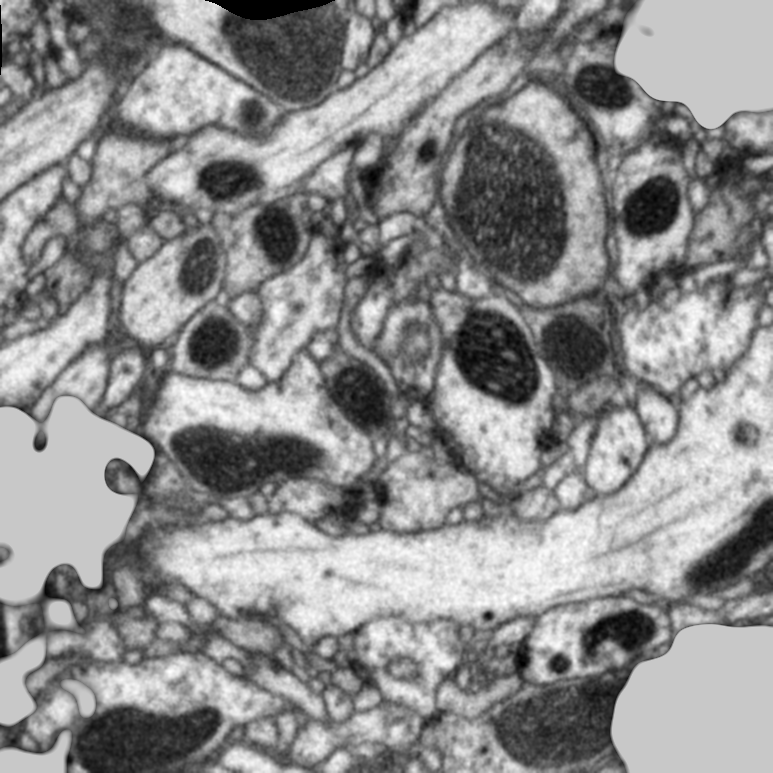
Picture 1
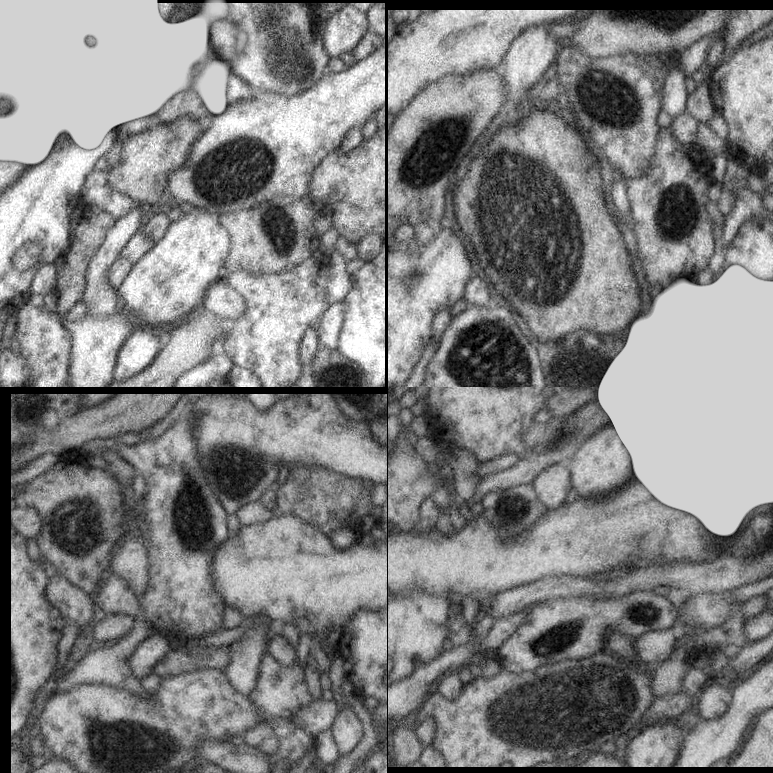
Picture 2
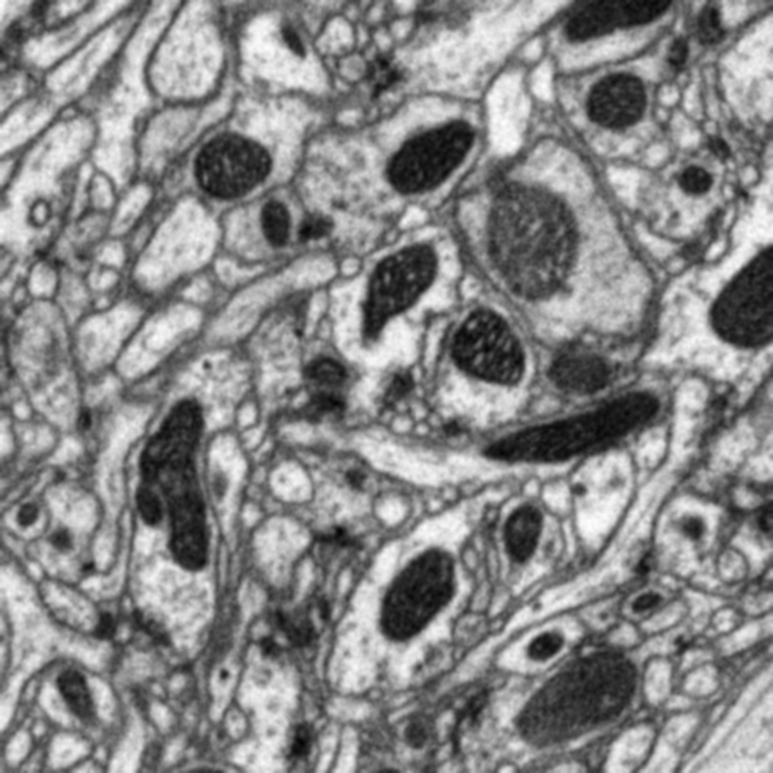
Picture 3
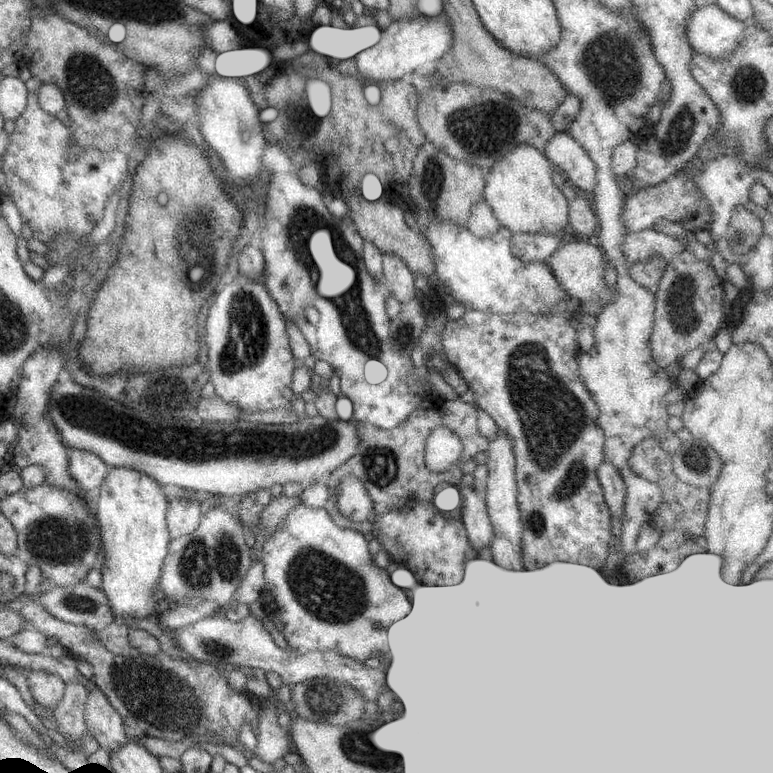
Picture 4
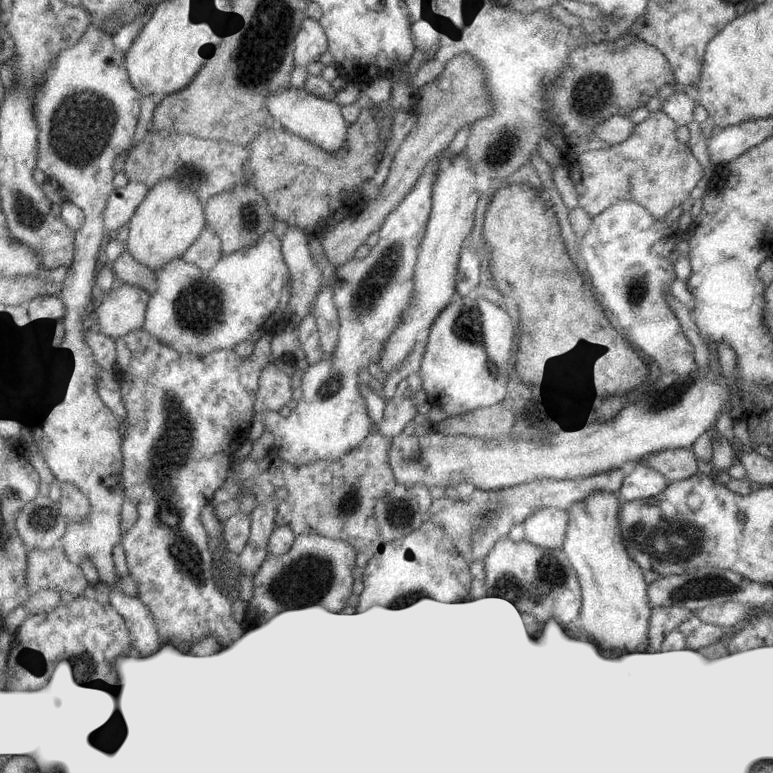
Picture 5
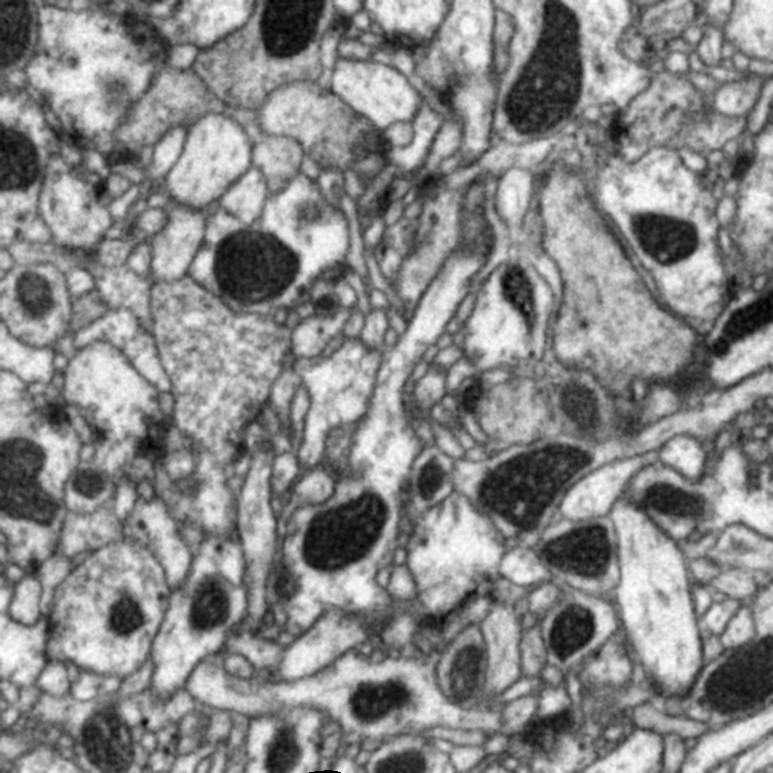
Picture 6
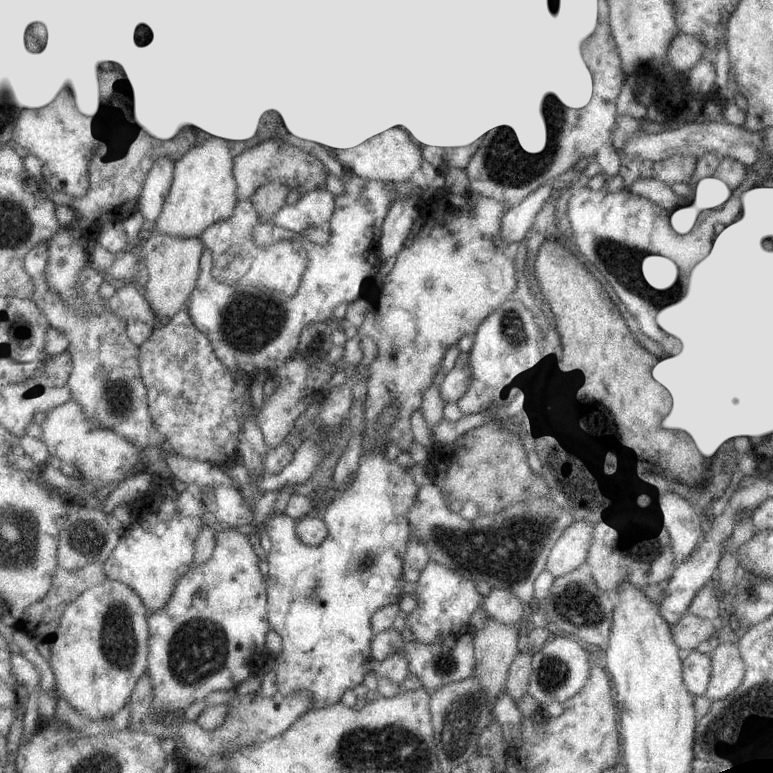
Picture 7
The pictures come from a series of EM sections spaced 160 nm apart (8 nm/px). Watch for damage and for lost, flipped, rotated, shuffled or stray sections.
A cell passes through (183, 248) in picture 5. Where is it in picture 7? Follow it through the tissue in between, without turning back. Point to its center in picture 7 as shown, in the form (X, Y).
(205, 190)

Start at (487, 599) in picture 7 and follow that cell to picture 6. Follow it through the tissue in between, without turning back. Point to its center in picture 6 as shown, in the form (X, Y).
(520, 566)

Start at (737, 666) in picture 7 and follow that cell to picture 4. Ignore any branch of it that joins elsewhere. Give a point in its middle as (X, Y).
(47, 688)

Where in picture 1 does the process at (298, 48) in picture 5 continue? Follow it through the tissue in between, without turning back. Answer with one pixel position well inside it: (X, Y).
(358, 42)

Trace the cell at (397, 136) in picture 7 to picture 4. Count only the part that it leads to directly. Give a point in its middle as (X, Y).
(395, 52)

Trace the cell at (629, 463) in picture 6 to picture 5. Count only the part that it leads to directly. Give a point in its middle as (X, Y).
(546, 529)

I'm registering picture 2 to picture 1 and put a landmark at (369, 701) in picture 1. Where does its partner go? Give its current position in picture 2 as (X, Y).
(367, 709)

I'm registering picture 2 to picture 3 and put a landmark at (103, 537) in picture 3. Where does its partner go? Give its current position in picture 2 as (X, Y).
(114, 530)

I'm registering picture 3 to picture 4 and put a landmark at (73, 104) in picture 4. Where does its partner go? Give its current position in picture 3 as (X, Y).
(635, 113)

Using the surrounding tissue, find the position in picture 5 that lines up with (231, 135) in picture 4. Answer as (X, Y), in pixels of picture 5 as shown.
(464, 171)

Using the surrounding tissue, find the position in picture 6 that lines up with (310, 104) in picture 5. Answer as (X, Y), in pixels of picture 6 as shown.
(353, 60)

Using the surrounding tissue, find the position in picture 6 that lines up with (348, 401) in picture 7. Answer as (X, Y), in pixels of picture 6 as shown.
(359, 350)

